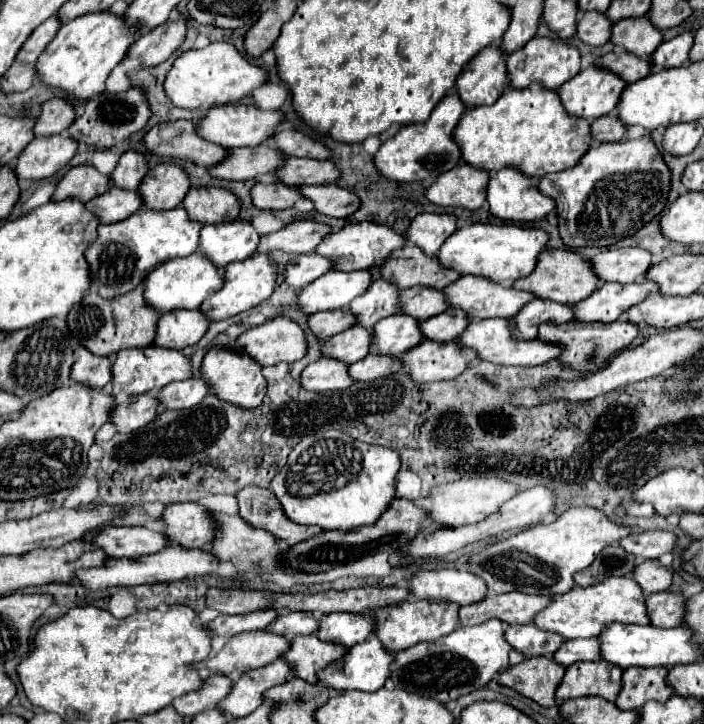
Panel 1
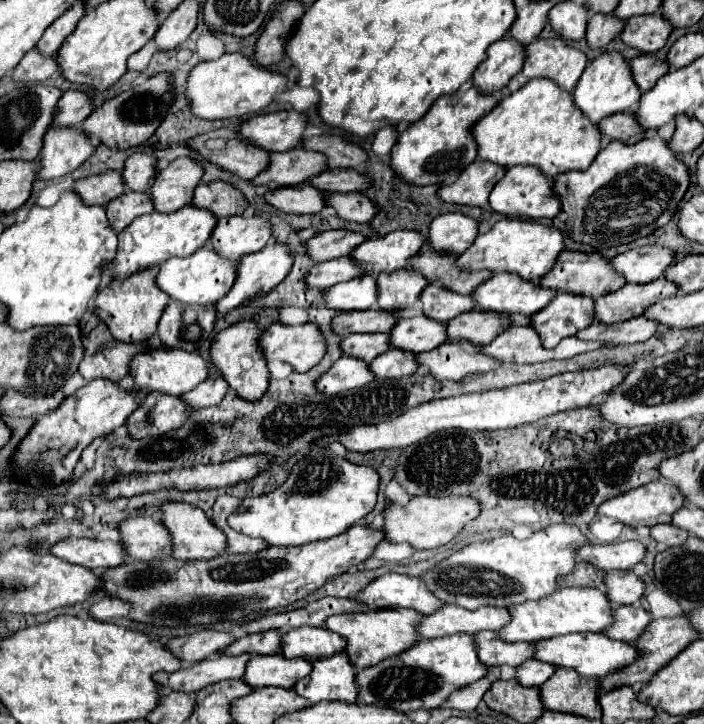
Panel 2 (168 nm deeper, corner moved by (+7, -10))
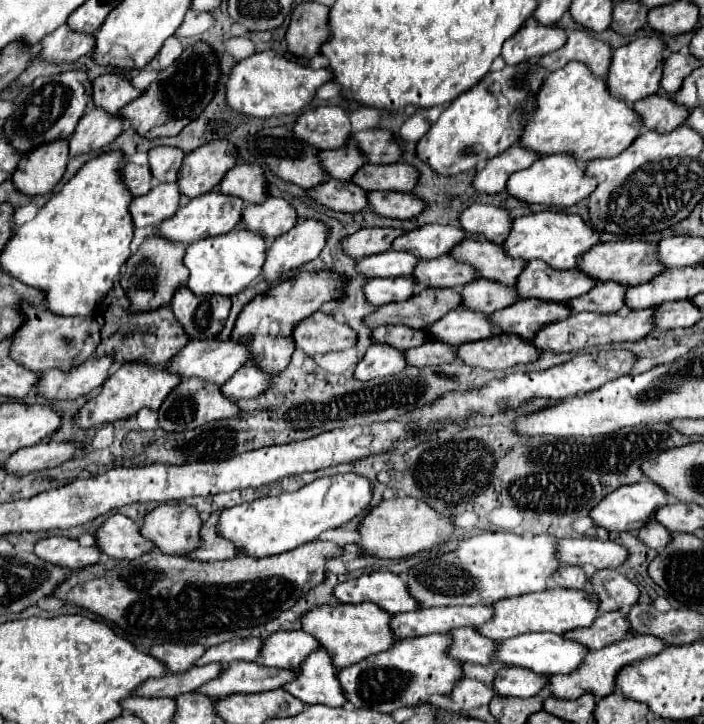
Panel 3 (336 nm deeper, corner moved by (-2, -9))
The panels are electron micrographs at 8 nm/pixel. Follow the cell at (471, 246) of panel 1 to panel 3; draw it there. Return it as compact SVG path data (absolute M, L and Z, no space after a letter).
M541 210L541 212L531 212L529 216L523 218L515 218L513 230L503 246L507 254L513 258L523 258L527 262L541 258L557 270L569 270L575 268L577 258L583 256L587 250L591 250L591 246L595 246L597 242L599 242L599 232L593 230L579 214Z

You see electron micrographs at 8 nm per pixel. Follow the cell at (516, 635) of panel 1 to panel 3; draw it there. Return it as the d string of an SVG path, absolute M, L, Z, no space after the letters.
M455 628L449 632L453 642L449 646L451 658L459 662L475 662L475 664L489 664L493 662L495 642L483 638L473 628Z

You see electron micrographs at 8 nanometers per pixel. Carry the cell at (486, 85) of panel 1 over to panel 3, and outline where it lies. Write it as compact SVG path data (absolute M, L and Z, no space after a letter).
M533 16L525 20L521 30L503 44L501 56L507 64L519 64L533 56L543 56L551 50L559 50L567 42L567 32L559 24L539 24Z

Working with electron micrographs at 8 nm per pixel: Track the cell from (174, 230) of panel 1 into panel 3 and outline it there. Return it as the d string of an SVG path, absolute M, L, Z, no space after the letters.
M211 190L207 194L197 196L195 200L189 200L185 206L181 206L169 220L165 220L159 226L159 232L173 242L193 244L193 242L209 238L209 236L219 236L219 234L231 232L241 222L241 216L243 216L243 200L241 198L223 194L219 190Z

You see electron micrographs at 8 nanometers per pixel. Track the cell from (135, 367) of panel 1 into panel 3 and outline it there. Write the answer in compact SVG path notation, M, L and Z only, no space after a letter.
M191 340L171 360L171 370L183 378L199 376L207 382L223 384L249 360L249 348L235 340Z

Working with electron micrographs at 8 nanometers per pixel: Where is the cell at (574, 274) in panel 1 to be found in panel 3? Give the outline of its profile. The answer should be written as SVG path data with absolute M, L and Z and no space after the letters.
M627 238L627 240L615 240L615 242L601 242L599 246L593 246L587 254L581 256L581 262L577 268L595 276L601 282L615 280L623 286L637 286L661 274L665 266L657 258L657 242L643 242L643 240Z

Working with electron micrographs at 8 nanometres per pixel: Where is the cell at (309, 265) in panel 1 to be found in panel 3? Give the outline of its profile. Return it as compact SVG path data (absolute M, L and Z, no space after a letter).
M387 250L383 254L375 254L375 256L367 256L363 260L359 260L357 270L375 278L375 276L413 276L415 266L417 266L419 258L415 258L413 254L407 252L395 252L395 250Z

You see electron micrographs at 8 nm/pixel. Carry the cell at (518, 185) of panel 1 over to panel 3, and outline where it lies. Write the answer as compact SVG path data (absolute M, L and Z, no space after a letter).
M555 154L555 156L539 158L529 168L511 174L511 178L507 180L507 190L509 190L509 194L513 194L515 198L519 198L527 204L541 204L541 206L549 206L549 208L553 208L553 206L569 208L569 206L585 200L591 194L591 190L595 190L597 184L599 184L599 178L587 176L585 168L579 162L575 162L573 158L567 158L565 154Z

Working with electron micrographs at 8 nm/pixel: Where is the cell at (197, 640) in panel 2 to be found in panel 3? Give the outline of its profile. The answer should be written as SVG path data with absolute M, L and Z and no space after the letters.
M165 642L159 646L151 646L149 654L153 658L157 658L159 662L165 664L167 672L187 672L197 658L201 658L203 654L203 646L201 644L173 644L173 642Z

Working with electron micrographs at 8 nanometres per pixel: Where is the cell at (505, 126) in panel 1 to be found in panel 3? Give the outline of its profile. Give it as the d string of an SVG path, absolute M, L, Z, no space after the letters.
M569 62L565 68L551 72L537 94L537 108L527 122L521 146L547 154L573 154L581 164L595 158L611 158L621 154L641 134L641 120L633 104L615 98L605 78L595 78L583 62Z

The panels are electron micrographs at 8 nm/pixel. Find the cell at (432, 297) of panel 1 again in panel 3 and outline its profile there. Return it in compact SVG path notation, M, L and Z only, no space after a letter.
M479 278L463 286L461 296L465 308L485 314L493 314L495 310L503 310L521 300L515 298L515 290L511 290L509 286L503 286L501 282L491 282L487 278Z

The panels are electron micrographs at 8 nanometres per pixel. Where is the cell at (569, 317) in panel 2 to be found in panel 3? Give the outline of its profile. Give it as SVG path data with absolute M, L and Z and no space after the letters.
M599 282L595 290L569 300L569 306L573 312L599 312L609 314L617 312L625 304L625 286L619 282Z

